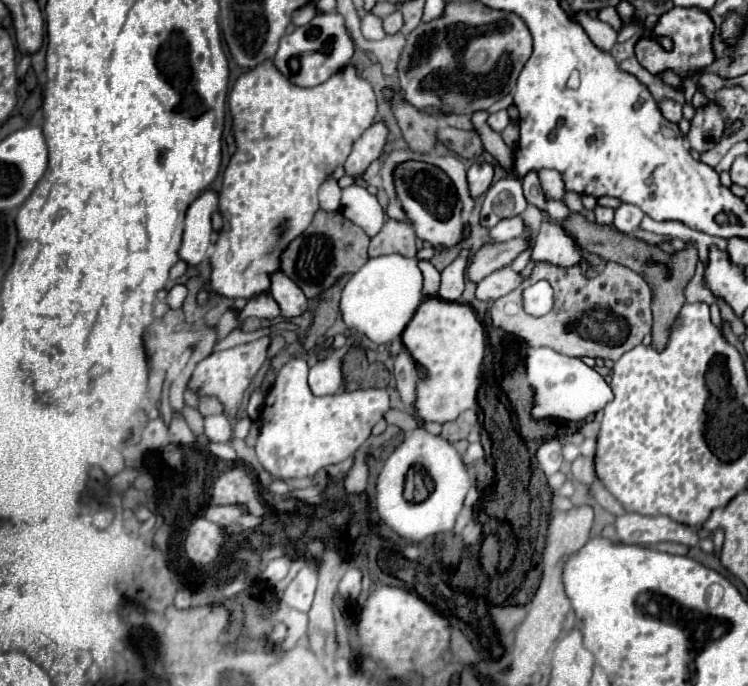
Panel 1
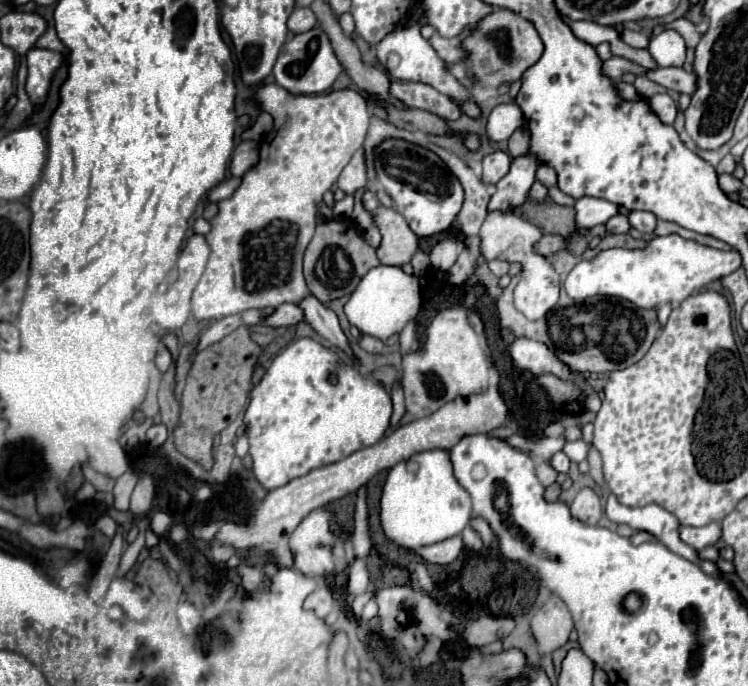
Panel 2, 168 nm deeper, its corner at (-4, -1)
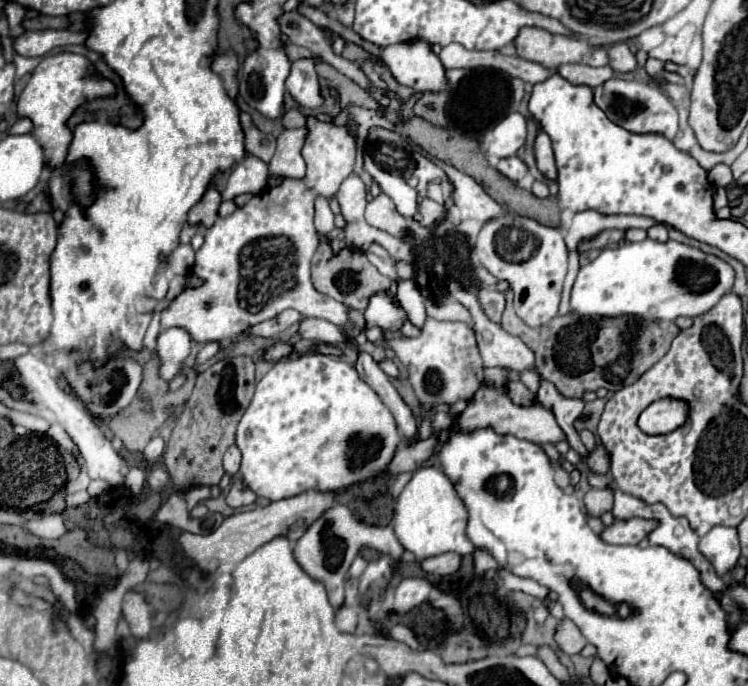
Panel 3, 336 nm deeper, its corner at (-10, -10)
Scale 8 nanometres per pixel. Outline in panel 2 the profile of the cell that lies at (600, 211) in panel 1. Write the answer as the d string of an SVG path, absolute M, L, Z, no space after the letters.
M616 214L612 216L608 222L606 222L606 228L610 234L622 234L622 232L628 232L630 230L630 224L628 224L628 218L622 216L622 214Z

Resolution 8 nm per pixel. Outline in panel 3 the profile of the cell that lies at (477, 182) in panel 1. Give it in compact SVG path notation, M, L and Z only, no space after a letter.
M518 155L502 159L502 161L498 163L498 167L496 167L496 169L498 169L498 171L502 171L502 175L506 175L506 177L508 177L508 179L512 179L512 181L520 181L520 179L528 173L526 163L524 163Z

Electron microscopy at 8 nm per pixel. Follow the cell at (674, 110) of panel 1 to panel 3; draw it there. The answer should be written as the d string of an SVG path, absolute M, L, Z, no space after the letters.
M614 77L594 87L594 105L598 105L612 123L636 135L660 133L668 139L674 139L674 135L678 133L678 111L672 105L672 101L662 93L662 89L654 85Z

